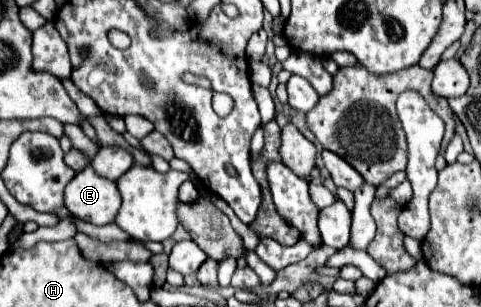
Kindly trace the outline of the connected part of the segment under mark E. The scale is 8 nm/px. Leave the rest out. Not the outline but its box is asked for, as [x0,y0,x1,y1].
[65,165,121,225]

